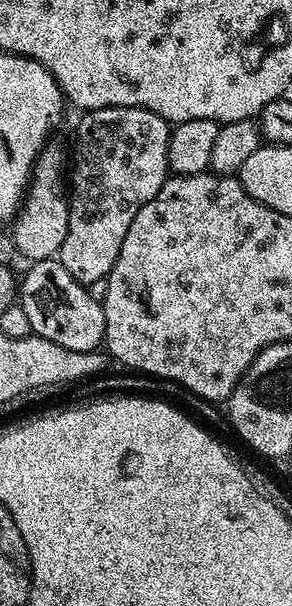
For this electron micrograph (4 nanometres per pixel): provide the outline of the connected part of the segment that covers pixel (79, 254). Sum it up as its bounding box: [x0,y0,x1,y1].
[58,107,170,287]

